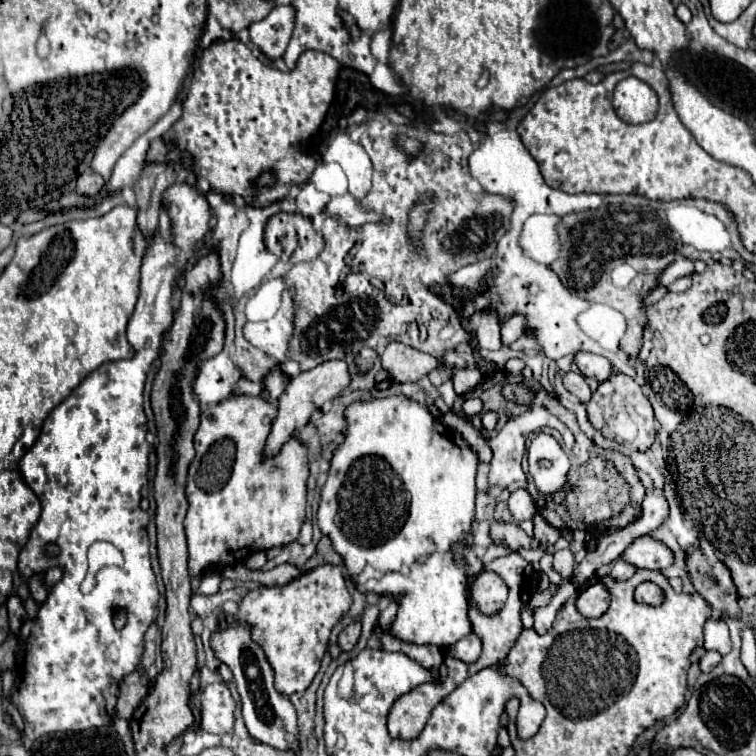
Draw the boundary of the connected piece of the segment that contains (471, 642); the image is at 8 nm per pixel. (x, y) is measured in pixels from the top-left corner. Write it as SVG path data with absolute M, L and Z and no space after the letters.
M476 633L466 635L464 639L460 639L458 643L454 643L452 647L446 649L446 655L452 655L452 657L456 657L460 661L466 661L466 663L476 661L480 657L480 653L482 653L482 643L480 643Z

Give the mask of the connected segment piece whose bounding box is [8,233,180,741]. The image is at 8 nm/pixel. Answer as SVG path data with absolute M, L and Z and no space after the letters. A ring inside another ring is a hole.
M156 233L152 239L150 239L150 245L146 249L146 257L144 257L144 263L142 263L142 283L140 283L140 297L138 297L138 305L134 309L134 315L130 317L128 321L128 337L132 337L132 347L134 347L134 357L128 359L128 361L108 361L108 363L102 363L96 371L92 371L72 393L66 401L62 401L44 421L42 425L42 433L40 437L36 439L36 443L24 453L22 461L18 461L18 469L22 473L22 479L26 481L26 485L34 491L40 503L42 503L42 519L36 523L36 527L30 531L30 537L26 541L26 547L22 547L22 553L42 553L46 549L48 543L56 543L60 547L60 555L54 559L58 563L50 563L50 567L60 567L64 573L62 573L62 579L50 589L50 595L48 599L40 605L38 609L38 617L36 621L28 621L28 625L22 625L20 629L20 641L22 641L22 649L18 651L16 655L16 667L14 667L14 689L10 693L10 707L8 707L8 713L12 715L14 719L14 725L16 729L20 731L22 737L28 737L28 739L38 739L46 733L54 733L54 731L82 731L82 729L90 729L90 727L104 727L104 725L110 725L112 717L114 717L114 705L118 701L118 693L120 693L120 681L130 675L142 661L142 653L144 653L144 633L148 631L148 627L156 621L156 615L158 615L158 587L156 587L156 575L152 571L152 565L150 565L150 543L148 543L148 513L140 509L140 499L142 499L142 489L146 487L148 483L148 471L150 471L150 465L148 465L148 455L150 455L150 445L146 443L146 415L144 415L144 409L142 409L142 391L144 391L144 383L146 383L146 375L152 367L152 363L160 357L162 353L162 335L170 329L172 325L172 305L170 305L170 299L172 299L172 293L174 293L174 279L176 279L176 273L178 273L178 257L176 257L176 251L174 251L174 245L172 243L164 243L160 233ZM94 541L108 541L112 543L116 549L122 551L124 555L124 567L122 571L116 575L116 589L92 589L90 593L80 593L80 583L84 581L86 577L86 571L88 571L88 561L86 561L86 551L88 547L94 543Z

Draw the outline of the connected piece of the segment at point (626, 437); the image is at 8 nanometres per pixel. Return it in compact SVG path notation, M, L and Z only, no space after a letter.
M614 373L608 381L600 383L600 387L596 389L596 393L592 395L588 403L588 417L592 425L598 427L608 439L624 443L632 449L646 451L648 447L652 447L656 439L656 419L654 419L650 401L642 393L640 385L632 377L622 375L622 373Z

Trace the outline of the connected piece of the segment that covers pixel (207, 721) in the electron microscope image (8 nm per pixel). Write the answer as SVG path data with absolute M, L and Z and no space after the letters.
M224 683L204 687L200 697L200 727L208 733L224 735L234 727L234 699Z

